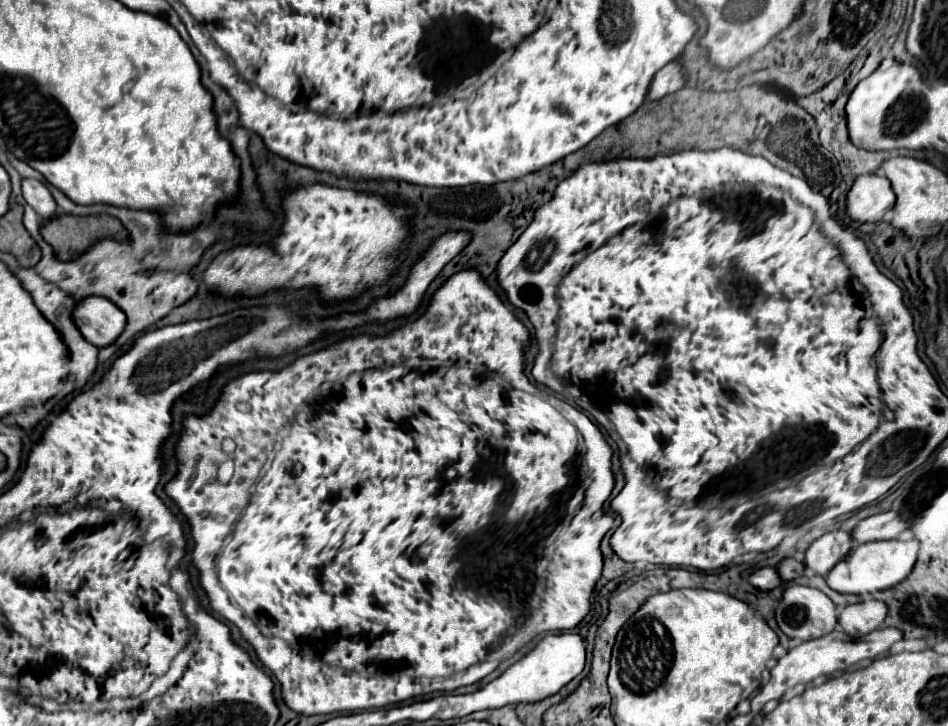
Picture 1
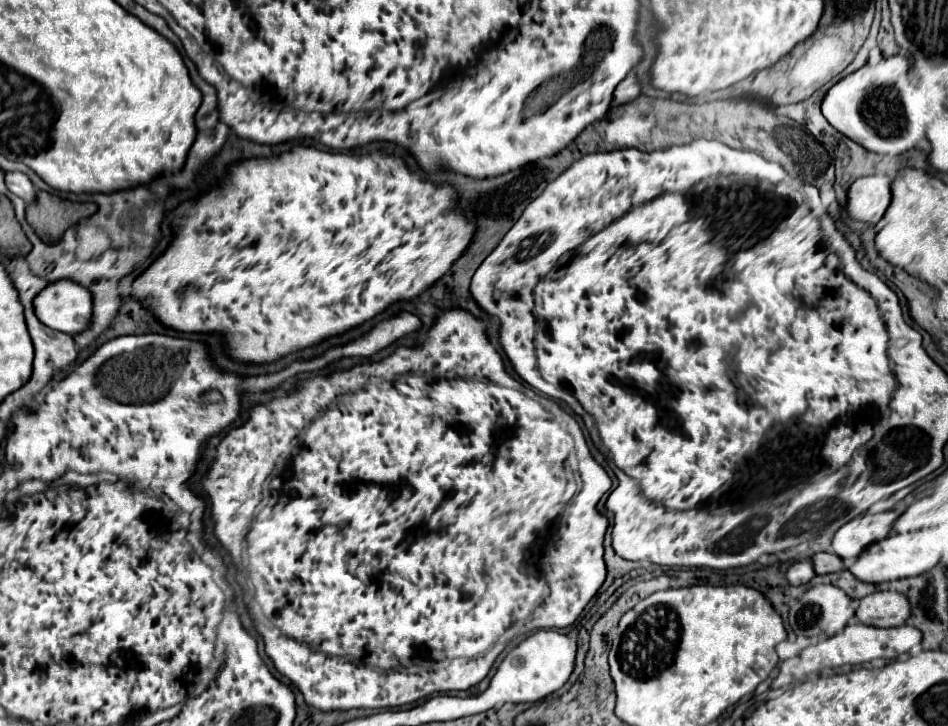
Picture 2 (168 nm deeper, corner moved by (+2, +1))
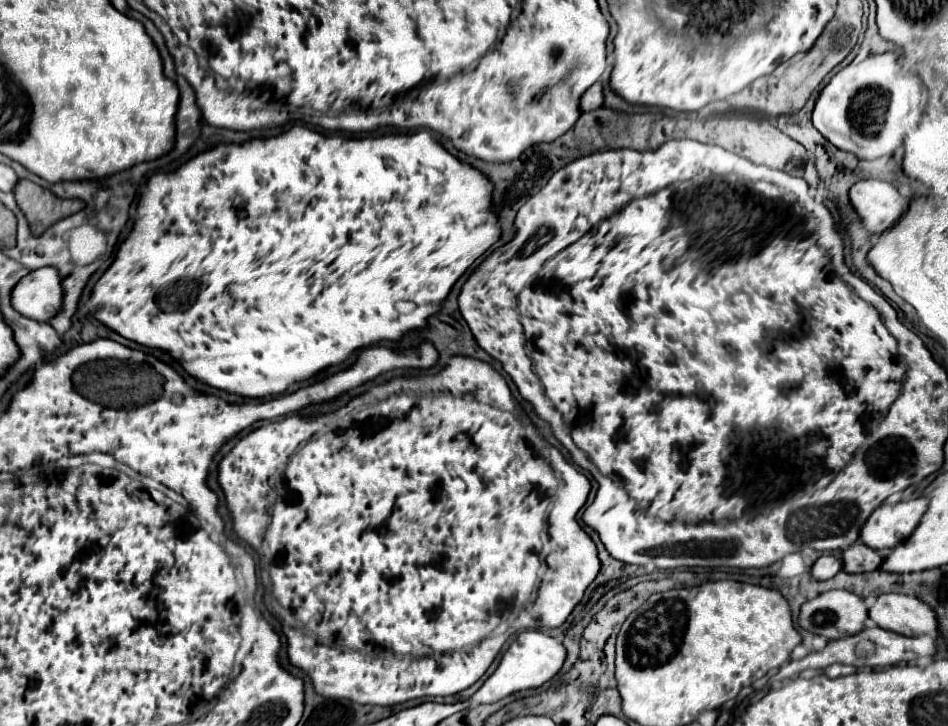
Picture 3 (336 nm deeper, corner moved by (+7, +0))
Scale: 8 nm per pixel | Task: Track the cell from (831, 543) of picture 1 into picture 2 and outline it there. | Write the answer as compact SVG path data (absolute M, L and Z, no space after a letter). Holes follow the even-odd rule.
M882 512L872 516L858 516L836 530L832 538L832 554L842 562L852 564L858 554L872 542L888 536L892 522L898 518L898 512Z

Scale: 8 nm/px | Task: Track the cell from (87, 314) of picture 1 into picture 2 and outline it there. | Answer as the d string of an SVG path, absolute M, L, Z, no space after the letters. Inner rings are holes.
M70 280L48 284L36 296L34 306L40 322L72 336L84 332L92 322L92 292Z

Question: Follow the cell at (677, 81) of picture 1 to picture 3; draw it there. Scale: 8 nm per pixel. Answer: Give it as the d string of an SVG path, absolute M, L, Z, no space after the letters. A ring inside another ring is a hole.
M595 83L581 95L581 111L593 111L593 109L597 109L601 105L603 105L601 83Z

